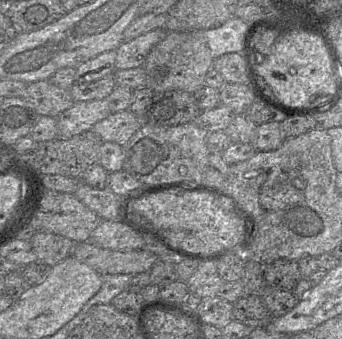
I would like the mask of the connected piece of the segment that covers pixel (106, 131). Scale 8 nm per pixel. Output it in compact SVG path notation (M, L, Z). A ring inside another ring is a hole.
M129 109L111 113L92 129L102 142L125 145L142 126L143 121Z

